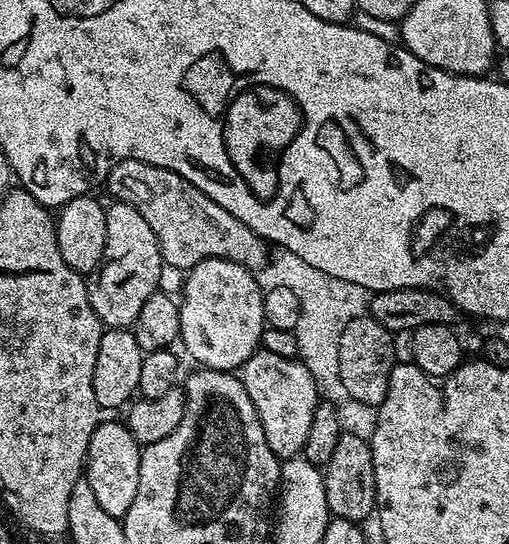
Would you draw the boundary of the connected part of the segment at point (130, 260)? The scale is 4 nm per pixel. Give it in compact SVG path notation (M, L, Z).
M123 202L109 203L106 208L106 250L104 260L100 263L94 279L91 281L88 297L90 306L94 306L94 314L98 314L101 324L105 329L126 328L131 329L136 323L138 313L142 311L142 306L150 294L154 294L159 289L160 268L165 265L160 256L158 238L154 238L154 230L150 230L150 225L134 206Z

